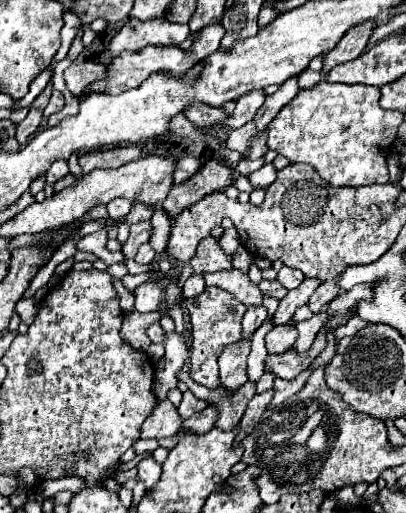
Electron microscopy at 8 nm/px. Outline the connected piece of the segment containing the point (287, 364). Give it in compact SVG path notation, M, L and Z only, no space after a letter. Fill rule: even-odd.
M321 329L319 333L317 333L317 339L313 341L313 345L311 345L311 349L309 351L305 351L303 355L297 355L293 349L289 349L285 355L269 355L267 359L265 359L265 371L267 373L273 373L275 377L279 377L279 379L295 379L301 371L305 371L309 365L311 365L311 361L325 349L325 335L327 335L327 331L325 329Z

